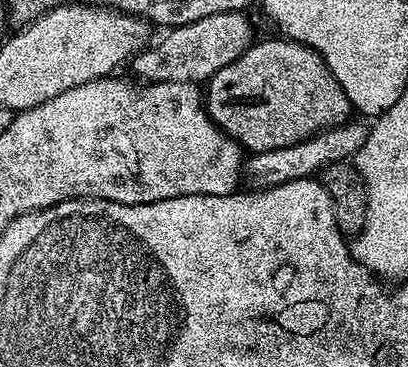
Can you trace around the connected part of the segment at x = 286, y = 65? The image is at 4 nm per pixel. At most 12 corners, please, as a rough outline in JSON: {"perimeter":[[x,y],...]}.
{"perimeter":[[257,39],[206,81],[209,118],[252,154],[347,123],[313,48]]}

